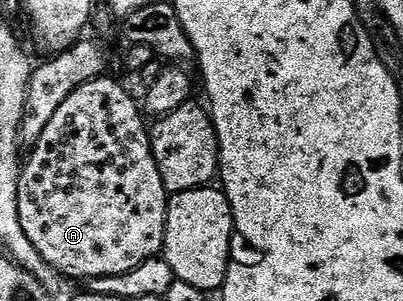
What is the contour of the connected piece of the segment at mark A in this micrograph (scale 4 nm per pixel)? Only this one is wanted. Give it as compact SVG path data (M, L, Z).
M110 76L95 78L91 82L81 84L71 93L69 100L65 100L65 104L61 104L61 108L57 108L53 120L49 120L49 124L43 129L41 136L30 147L31 155L28 158L26 155L19 176L17 204L21 212L21 224L25 228L29 240L33 240L33 248L37 248L37 252L41 252L45 264L49 264L56 275L63 277L64 274L67 278L84 278L84 280L116 278L125 272L133 272L133 268L145 264L145 260L156 257L162 251L169 195L161 180L157 160L151 151L151 135L148 123L143 123L143 118L145 119L145 114L140 103L138 106L131 99L130 92L121 83L114 82Z

